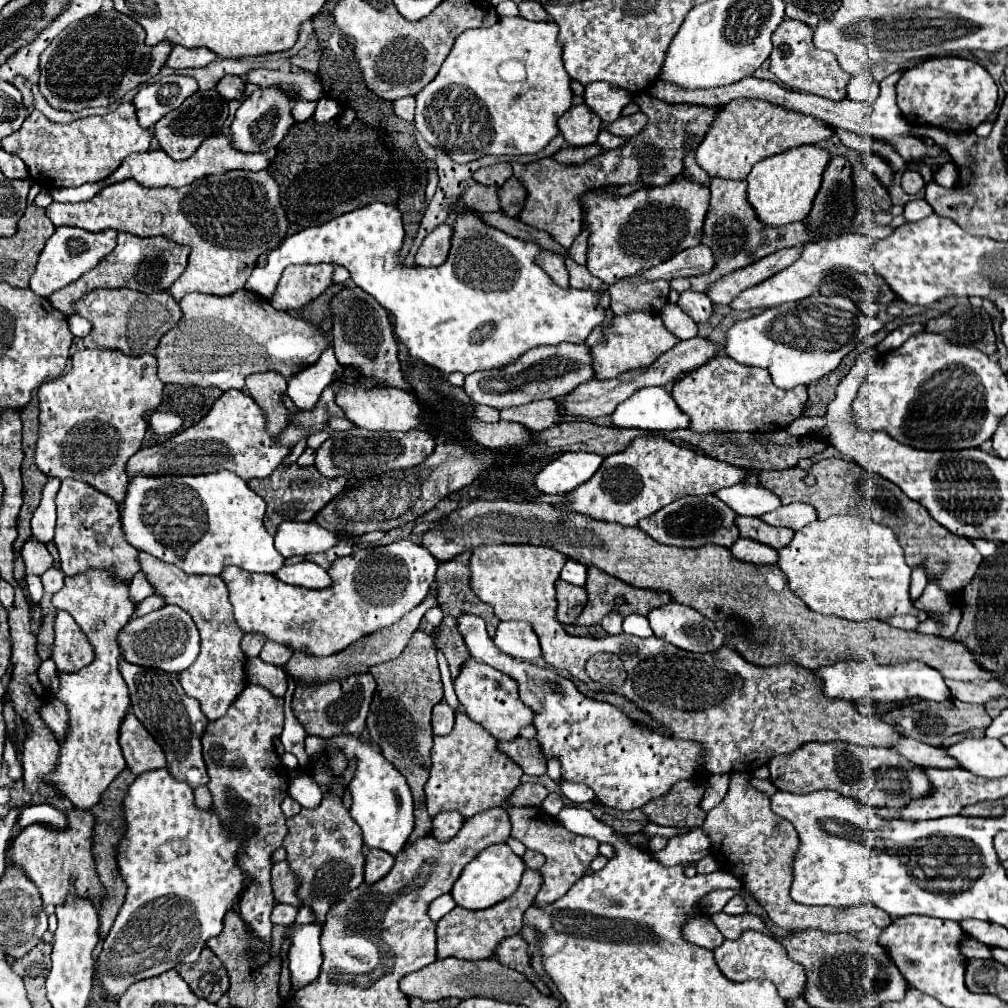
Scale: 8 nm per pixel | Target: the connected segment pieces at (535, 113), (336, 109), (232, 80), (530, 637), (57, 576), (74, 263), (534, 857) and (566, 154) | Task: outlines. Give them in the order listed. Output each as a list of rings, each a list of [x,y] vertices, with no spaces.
[[[513,16],[513,18],[501,18],[489,28],[471,28],[471,30],[465,30],[463,34],[459,34],[455,38],[453,48],[451,48],[449,56],[445,58],[439,74],[435,76],[435,80],[429,82],[415,96],[415,100],[417,100],[415,128],[421,132],[421,136],[431,146],[441,148],[445,154],[449,154],[453,162],[471,162],[471,160],[477,160],[477,158],[487,156],[487,154],[493,154],[493,156],[501,156],[501,154],[517,156],[517,154],[537,154],[537,152],[541,152],[549,144],[549,140],[559,132],[557,130],[557,118],[563,116],[571,108],[571,98],[573,98],[573,92],[569,88],[571,80],[569,80],[569,74],[565,72],[563,60],[561,60],[561,46],[557,44],[557,32],[559,32],[559,26],[555,22],[531,22],[531,20],[525,20],[521,16]]]
[[[321,98],[321,100],[317,102],[317,110],[315,110],[313,118],[315,118],[317,122],[327,122],[327,120],[335,118],[339,112],[341,112],[339,102],[335,102],[335,100],[331,100],[331,98]]]
[[[225,76],[217,82],[217,92],[227,98],[227,100],[233,100],[233,98],[239,98],[243,96],[243,80],[239,76]]]
[[[501,622],[493,638],[497,648],[513,658],[533,660],[541,656],[541,646],[537,634],[527,622]]]
[[[51,566],[43,576],[41,576],[41,580],[43,580],[43,588],[45,588],[45,592],[49,592],[49,594],[55,594],[55,592],[59,592],[61,588],[63,588],[63,578],[65,578],[65,574],[61,572],[61,568],[57,568],[57,566]]]
[[[59,226],[55,230],[55,234],[47,240],[47,244],[37,260],[37,268],[31,276],[31,290],[37,296],[49,298],[55,290],[75,282],[83,272],[97,266],[97,262],[103,258],[103,254],[109,254],[113,250],[115,238],[117,238],[117,232],[111,228],[103,230],[103,232],[87,232],[87,230],[75,228],[75,226]]]
[[[527,850],[523,860],[525,860],[525,866],[533,868],[533,870],[539,870],[545,864],[545,856],[541,856],[539,852],[533,852],[533,850]]]
[[[589,144],[589,146],[581,146],[581,148],[563,146],[559,152],[553,154],[553,160],[561,162],[561,164],[583,164],[585,160],[597,156],[599,152],[603,152],[603,148],[597,144]]]

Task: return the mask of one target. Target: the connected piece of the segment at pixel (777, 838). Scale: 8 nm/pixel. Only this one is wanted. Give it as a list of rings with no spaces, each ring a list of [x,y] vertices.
[[[733,774],[731,782],[729,782],[729,792],[723,798],[723,802],[719,806],[715,806],[713,810],[707,812],[705,822],[701,826],[701,830],[709,836],[711,840],[711,854],[717,858],[719,866],[731,874],[735,874],[741,884],[743,890],[751,894],[753,900],[757,900],[765,910],[767,916],[773,920],[773,924],[777,924],[783,930],[821,930],[827,934],[837,934],[837,932],[863,932],[869,928],[885,928],[891,924],[889,914],[885,914],[881,908],[871,906],[871,904],[863,904],[863,906],[805,906],[799,902],[793,902],[791,898],[791,884],[793,884],[793,862],[797,856],[797,848],[799,848],[799,836],[797,830],[793,828],[791,822],[777,818],[777,814],[771,812],[769,808],[769,798],[765,798],[763,794],[757,794],[749,782],[745,782],[747,774]]]

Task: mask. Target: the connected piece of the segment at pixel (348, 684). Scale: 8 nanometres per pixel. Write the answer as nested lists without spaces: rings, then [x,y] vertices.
[[[357,674],[349,676],[347,680],[341,682],[331,682],[323,684],[321,688],[303,688],[299,686],[293,694],[293,714],[295,718],[303,724],[305,732],[309,736],[319,736],[319,738],[333,738],[333,736],[359,736],[365,728],[369,704],[375,692],[375,680],[373,676],[367,674]]]

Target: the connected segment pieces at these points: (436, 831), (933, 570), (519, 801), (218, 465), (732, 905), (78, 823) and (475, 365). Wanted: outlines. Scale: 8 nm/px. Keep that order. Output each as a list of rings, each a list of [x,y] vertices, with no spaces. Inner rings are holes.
[[[441,812],[433,818],[433,836],[439,840],[439,842],[447,842],[449,838],[453,838],[461,826],[463,826],[463,816],[457,814],[457,812]]]
[[[827,458],[827,460],[815,462],[809,470],[801,470],[799,466],[787,468],[787,470],[769,470],[759,474],[759,484],[775,492],[783,504],[807,502],[815,506],[821,520],[833,514],[857,514],[863,518],[873,518],[875,522],[881,522],[883,526],[889,526],[897,534],[901,546],[909,552],[909,560],[907,560],[909,566],[915,566],[927,558],[929,576],[937,574],[941,560],[949,560],[951,566],[949,570],[945,570],[943,590],[949,590],[949,592],[963,590],[971,582],[971,578],[975,576],[983,560],[981,554],[973,548],[973,544],[967,538],[951,534],[947,528],[937,524],[919,502],[913,502],[911,498],[907,498],[893,482],[889,482],[883,476],[867,472],[863,466],[857,466],[857,462]],[[807,472],[811,472],[817,478],[815,486],[807,486],[803,482]],[[933,554],[935,554],[935,566],[931,566]]]
[[[525,782],[525,784],[519,784],[511,796],[507,798],[513,806],[527,806],[527,808],[539,808],[541,802],[545,800],[549,792],[545,790],[545,786],[541,784],[531,784],[531,782]]]
[[[227,390],[215,400],[209,414],[195,426],[173,434],[163,444],[141,448],[133,454],[127,462],[127,474],[195,476],[231,470],[243,480],[267,478],[285,456],[285,450],[281,450],[281,446],[273,446],[273,438],[265,432],[265,416],[253,398],[249,398],[243,390]]]
[[[735,896],[735,898],[731,898],[731,900],[725,904],[723,912],[725,912],[725,914],[743,914],[745,908],[747,908],[745,900],[743,900],[741,896]]]
[[[79,808],[65,810],[65,816],[67,816],[67,826],[61,830],[53,830],[41,822],[23,828],[21,834],[17,834],[7,848],[7,864],[19,866],[29,876],[29,880],[39,888],[43,904],[53,904],[53,906],[65,904],[71,888],[75,888],[77,898],[101,904],[101,898],[107,898],[107,890],[105,886],[101,886],[97,864],[91,852],[95,818],[89,810],[85,812]]]
[[[369,204],[365,208],[353,210],[351,214],[341,214],[321,226],[305,228],[283,240],[279,248],[269,254],[265,266],[255,266],[245,288],[269,299],[281,278],[281,272],[289,264],[319,264],[319,262],[337,262],[351,272],[353,282],[365,292],[373,294],[383,308],[395,316],[395,334],[401,344],[407,346],[409,354],[417,360],[423,360],[441,372],[463,372],[471,374],[477,370],[495,370],[503,368],[509,362],[515,362],[525,352],[541,344],[559,344],[559,342],[585,342],[589,330],[597,326],[603,318],[603,308],[597,306],[599,294],[593,290],[563,290],[559,288],[549,274],[535,264],[537,254],[543,250],[535,242],[523,242],[521,238],[509,236],[501,230],[485,226],[467,206],[453,208],[457,214],[453,246],[449,258],[441,266],[421,268],[405,266],[399,260],[403,246],[405,230],[401,222],[401,212],[389,204]]]

